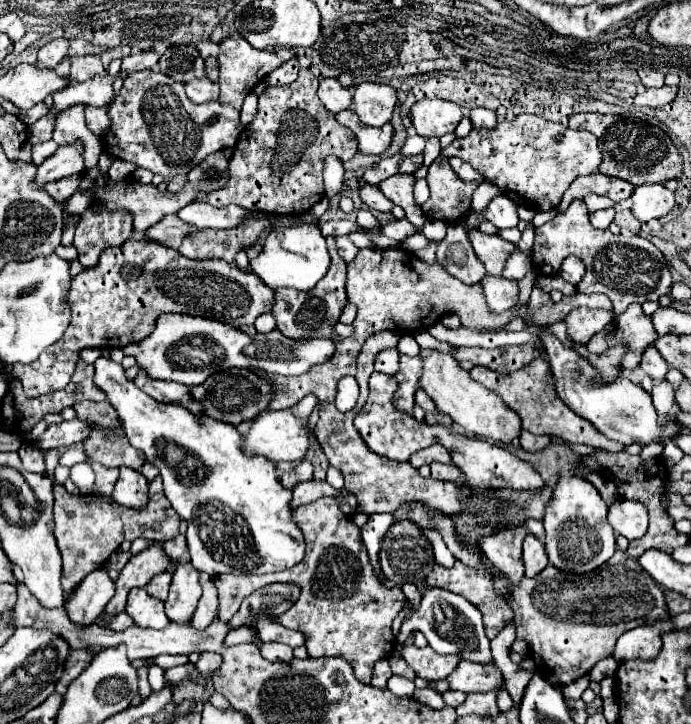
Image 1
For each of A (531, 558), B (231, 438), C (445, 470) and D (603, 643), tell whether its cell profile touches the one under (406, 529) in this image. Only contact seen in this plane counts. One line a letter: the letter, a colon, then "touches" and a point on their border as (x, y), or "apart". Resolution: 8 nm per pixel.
A: apart
B: apart
C: apart
D: touches (410, 521)

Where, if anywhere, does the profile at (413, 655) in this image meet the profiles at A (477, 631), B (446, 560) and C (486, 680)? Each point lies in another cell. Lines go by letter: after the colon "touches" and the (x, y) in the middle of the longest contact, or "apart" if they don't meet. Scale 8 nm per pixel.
A: touches (444, 654)
B: apart
C: touches (454, 669)

